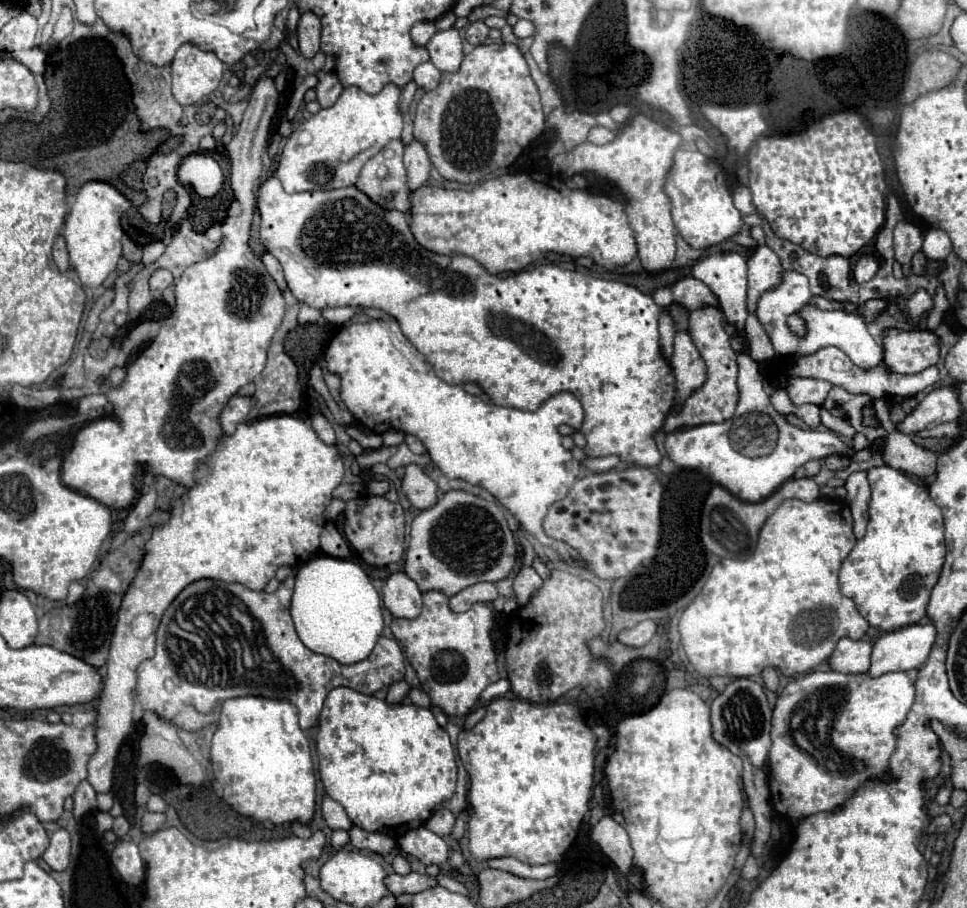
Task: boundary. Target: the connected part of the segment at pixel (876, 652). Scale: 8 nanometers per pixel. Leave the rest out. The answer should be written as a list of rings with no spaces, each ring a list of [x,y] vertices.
[[[909,625],[883,633],[873,645],[871,669],[867,675],[879,677],[891,671],[911,671],[925,665],[935,645],[937,631],[929,625]]]

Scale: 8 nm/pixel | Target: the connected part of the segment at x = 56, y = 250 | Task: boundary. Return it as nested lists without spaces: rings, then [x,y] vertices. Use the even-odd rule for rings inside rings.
[[[59,237],[55,241],[55,247],[53,247],[53,261],[55,265],[61,269],[61,271],[67,271],[71,265],[69,265],[69,255],[67,255],[67,247],[65,247],[65,239]]]

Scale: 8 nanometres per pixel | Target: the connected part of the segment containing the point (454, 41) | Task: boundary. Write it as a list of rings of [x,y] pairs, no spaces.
[[[455,29],[437,31],[429,39],[425,49],[429,51],[431,63],[439,71],[457,71],[459,69],[461,59],[463,59],[463,43],[461,43],[461,37]]]

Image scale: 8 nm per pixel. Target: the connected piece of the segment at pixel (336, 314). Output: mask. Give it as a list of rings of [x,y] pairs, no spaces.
[[[337,307],[337,309],[323,309],[321,313],[323,313],[323,317],[325,317],[327,323],[331,323],[331,325],[343,325],[343,323],[347,323],[349,317],[351,317],[353,313],[357,313],[357,311],[359,311],[359,309]]]

